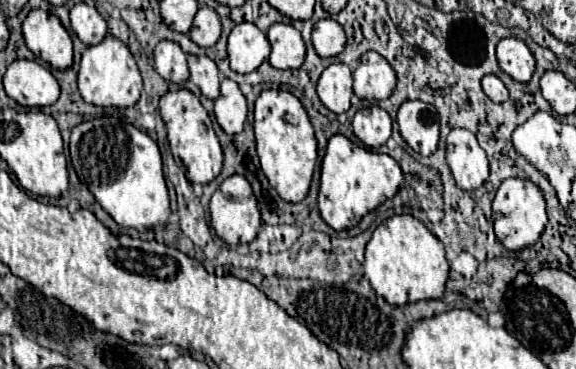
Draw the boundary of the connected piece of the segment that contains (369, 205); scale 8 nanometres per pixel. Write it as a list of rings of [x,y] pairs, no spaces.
[[[335,134],[325,150],[323,166],[321,166],[321,180],[319,180],[319,212],[321,218],[333,230],[347,230],[357,226],[359,220],[387,198],[395,196],[403,184],[403,172],[399,164],[381,152],[367,150],[363,146],[353,144],[343,134]]]

